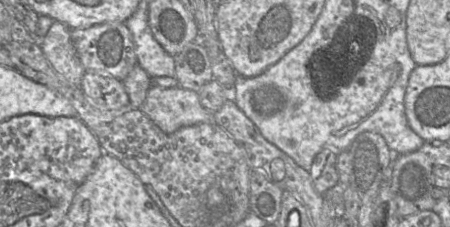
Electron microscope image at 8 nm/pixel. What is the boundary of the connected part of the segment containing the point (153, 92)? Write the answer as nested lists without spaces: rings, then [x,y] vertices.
[[[152,86],[138,110],[166,134],[201,123],[215,124],[214,113],[201,105],[197,92],[180,86]]]

